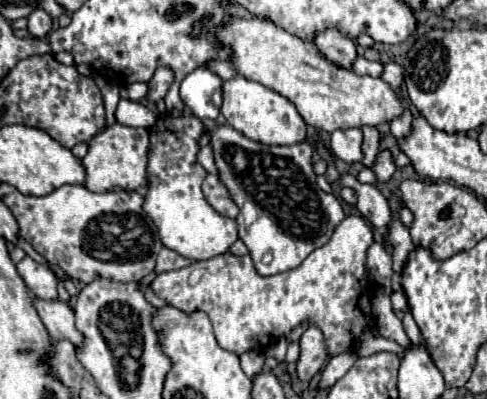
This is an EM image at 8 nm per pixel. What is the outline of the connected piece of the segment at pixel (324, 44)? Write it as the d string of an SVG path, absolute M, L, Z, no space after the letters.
M327 29L323 33L317 33L315 43L333 65L343 69L353 67L353 61L357 59L355 43L351 39L345 39L337 29Z

